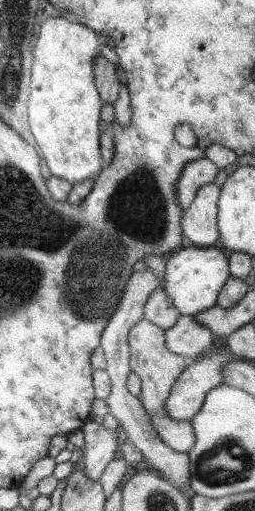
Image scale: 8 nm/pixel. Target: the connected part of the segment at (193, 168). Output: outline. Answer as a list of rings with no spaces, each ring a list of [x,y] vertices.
[[[200,157],[189,161],[182,168],[179,178],[176,180],[177,202],[185,212],[196,197],[202,184],[212,183],[218,175],[219,167],[206,157]]]

